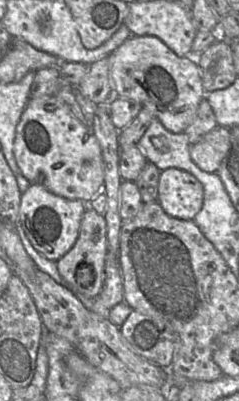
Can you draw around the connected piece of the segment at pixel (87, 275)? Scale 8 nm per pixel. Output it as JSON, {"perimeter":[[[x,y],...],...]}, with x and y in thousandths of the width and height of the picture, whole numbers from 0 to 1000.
{"perimeter":[[[364,509],[326,594],[305,616],[247,648],[238,671],[251,688],[297,713],[305,728],[360,746],[414,741],[439,698],[439,646],[452,631],[448,556],[431,536]]]}

